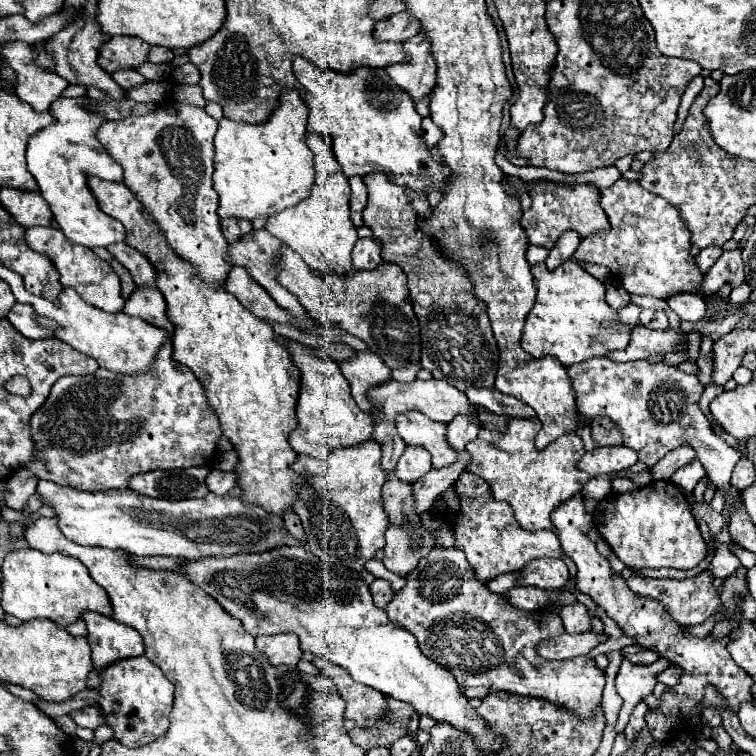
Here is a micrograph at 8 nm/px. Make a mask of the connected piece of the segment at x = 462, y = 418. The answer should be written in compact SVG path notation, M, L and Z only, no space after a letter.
M459 414L447 426L447 440L449 440L451 448L455 448L457 452L461 452L467 442L475 440L475 436L477 436L479 430L481 430L481 424L479 424L477 416Z

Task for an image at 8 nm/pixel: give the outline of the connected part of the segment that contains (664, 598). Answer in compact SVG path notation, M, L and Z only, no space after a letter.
M701 572L693 578L685 578L685 580L669 580L669 578L647 578L647 576L631 576L627 580L629 588L643 596L643 598L651 598L657 600L659 604L665 606L665 610L669 612L669 616L679 624L679 626L695 626L705 622L709 616L713 616L719 610L719 598L717 598L717 590L713 588L713 576L709 572Z

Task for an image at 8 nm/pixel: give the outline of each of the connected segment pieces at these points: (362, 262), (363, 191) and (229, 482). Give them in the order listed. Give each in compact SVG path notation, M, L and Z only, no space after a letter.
M361 238L353 248L353 270L373 270L381 262L381 244L375 238Z
M359 176L349 178L351 184L351 210L361 212L367 206L367 188Z
M211 470L207 476L207 486L211 492L229 492L237 484L237 472L223 472L223 470Z

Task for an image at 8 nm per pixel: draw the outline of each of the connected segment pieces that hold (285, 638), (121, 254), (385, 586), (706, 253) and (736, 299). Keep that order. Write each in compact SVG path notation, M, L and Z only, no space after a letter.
M275 634L275 636L259 636L255 638L255 646L263 652L273 666L289 664L295 666L301 658L299 638L295 634Z
M115 244L111 248L107 248L117 262L121 262L129 272L137 286L149 286L155 288L157 284L157 273L149 260L140 252L125 246L125 244Z
M375 578L375 580L371 582L371 594L373 594L375 606L385 608L385 606L391 602L391 598L393 598L393 588L391 588L391 584L389 584L387 580Z
M705 248L705 250L701 250L697 256L695 256L695 264L697 264L697 268L705 274L713 264L715 264L715 260L721 256L721 248Z
M741 284L739 288L735 288L733 292L731 292L731 296L729 296L729 308L728 310L735 310L743 300L749 300L749 294L751 294L751 288L749 288L749 284Z

